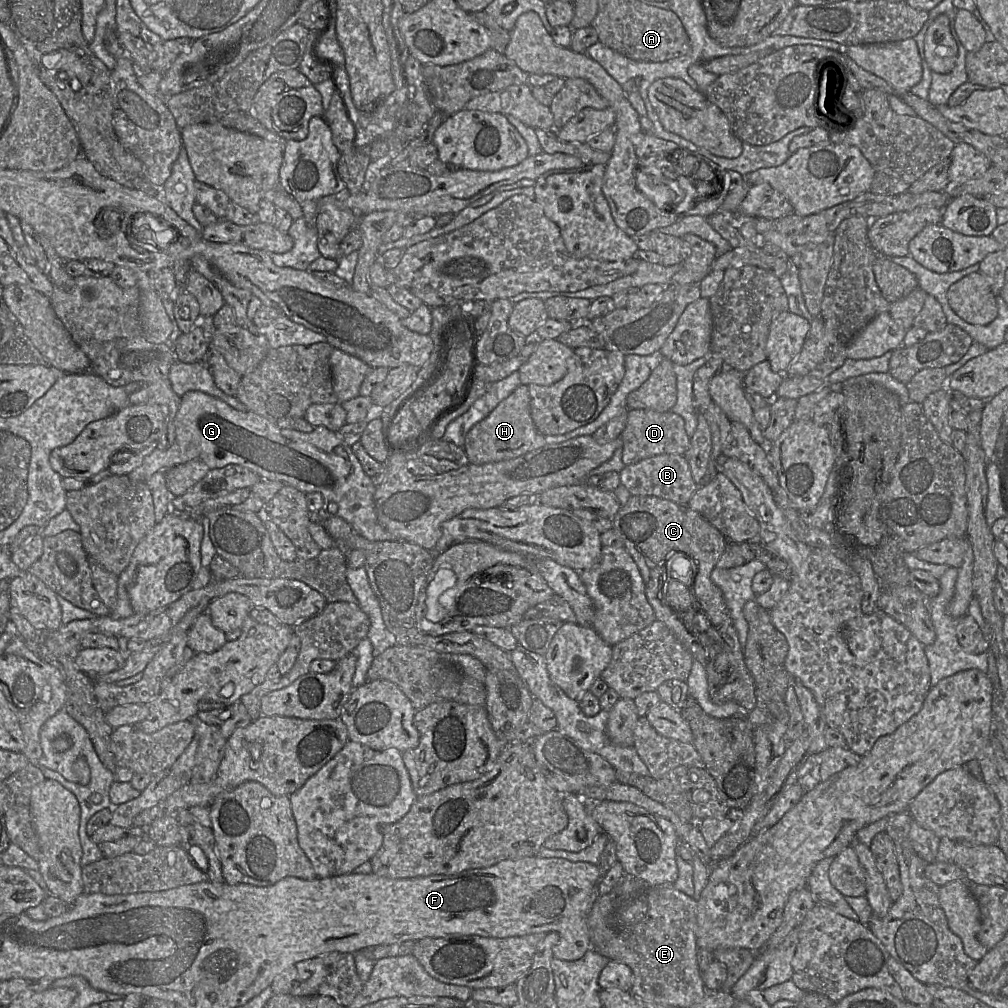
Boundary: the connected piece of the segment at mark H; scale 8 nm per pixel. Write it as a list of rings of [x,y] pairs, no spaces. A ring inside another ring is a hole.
[[[520,384],[488,416],[469,430],[463,448],[469,463],[480,465],[517,458],[546,444],[545,436],[537,430],[530,414],[528,385]]]

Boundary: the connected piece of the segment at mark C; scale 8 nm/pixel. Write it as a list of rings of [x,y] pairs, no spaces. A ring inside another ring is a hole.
[[[631,495],[612,520],[612,529],[639,568],[645,584],[646,597],[654,610],[656,620],[666,625],[695,660],[704,667],[709,663],[713,673],[716,672],[714,668],[716,659],[721,658],[726,664],[727,669],[724,673],[728,679],[723,685],[714,684],[719,691],[711,697],[712,702],[715,704],[735,702],[744,712],[751,711],[756,704],[755,682],[746,667],[743,646],[739,642],[724,596],[711,580],[711,572],[729,543],[727,538],[688,505],[656,496]],[[676,554],[685,554],[687,557],[679,557]],[[671,556],[677,558],[674,563],[677,562],[682,566],[682,571],[677,571],[678,576],[681,576],[679,572],[686,572],[688,564],[691,568],[689,572],[687,571],[688,576],[671,579],[687,584],[688,590],[687,588],[685,590],[691,592],[689,604],[679,605],[677,608],[673,608],[662,595],[667,562]],[[710,646],[721,648],[715,660],[710,659]]]

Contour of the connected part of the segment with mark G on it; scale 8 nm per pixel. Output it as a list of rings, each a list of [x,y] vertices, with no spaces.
[[[189,391],[181,396],[174,425],[173,444],[166,449],[154,449],[146,455],[141,465],[127,475],[132,482],[146,482],[158,471],[166,471],[193,459],[200,459],[209,469],[237,464],[255,472],[260,478],[282,482],[305,494],[321,493],[323,506],[314,515],[317,519],[337,516],[370,541],[396,540],[378,522],[374,503],[377,486],[364,472],[351,446],[337,432],[324,426],[314,427],[310,433],[280,428],[252,411],[238,411],[201,391]]]

